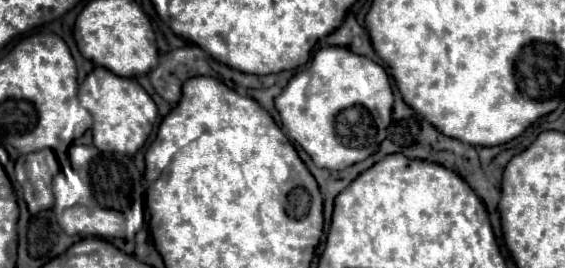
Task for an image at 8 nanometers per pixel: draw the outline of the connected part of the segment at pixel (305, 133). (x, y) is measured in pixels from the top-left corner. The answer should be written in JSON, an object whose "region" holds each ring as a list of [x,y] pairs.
{"region":[[[321,47],[313,55],[311,63],[301,73],[291,77],[289,85],[275,99],[275,107],[281,115],[281,123],[289,139],[299,143],[317,167],[339,171],[373,155],[381,141],[387,137],[393,109],[393,91],[389,85],[389,75],[375,61],[345,47]]]}

